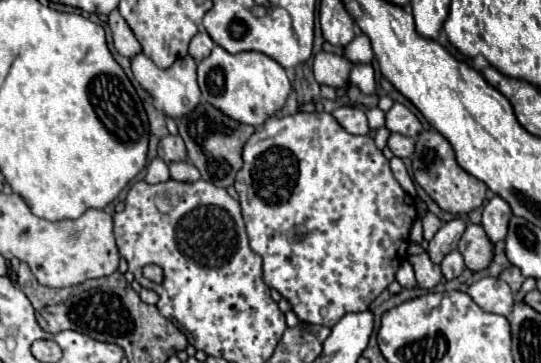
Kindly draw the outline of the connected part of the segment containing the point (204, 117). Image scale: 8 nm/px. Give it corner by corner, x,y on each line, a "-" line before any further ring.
200,104
194,112
190,112
188,116
178,120
178,130
186,142
188,160
200,170
202,178
206,182
212,182
214,186
228,188
234,184
236,172
244,164
242,162
242,146
254,134
256,128
228,118
226,114
222,114
220,110
216,110
210,104

